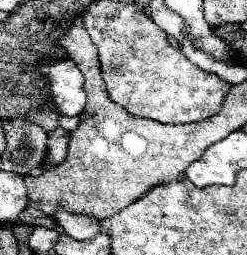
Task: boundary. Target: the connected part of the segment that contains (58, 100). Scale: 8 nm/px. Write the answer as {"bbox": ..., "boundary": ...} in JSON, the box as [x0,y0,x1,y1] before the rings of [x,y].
{"bbox":[41,59,87,115],"boundary":[[[71,59],[41,63],[41,73],[49,77],[49,91],[53,103],[61,115],[81,115],[87,103],[87,93],[83,89],[83,75]]]}

